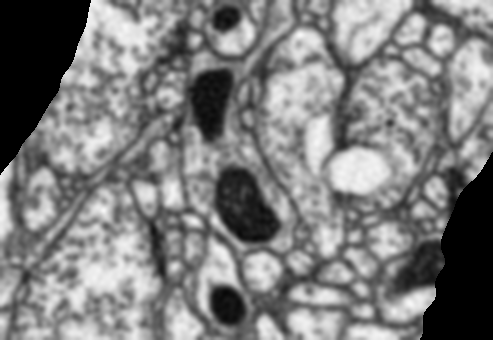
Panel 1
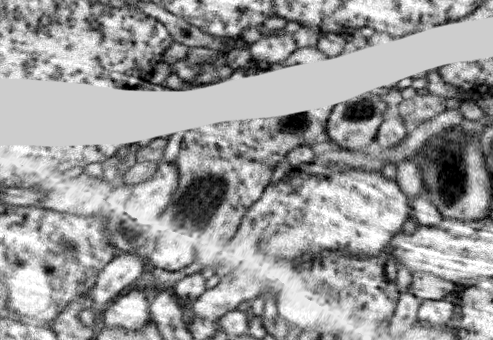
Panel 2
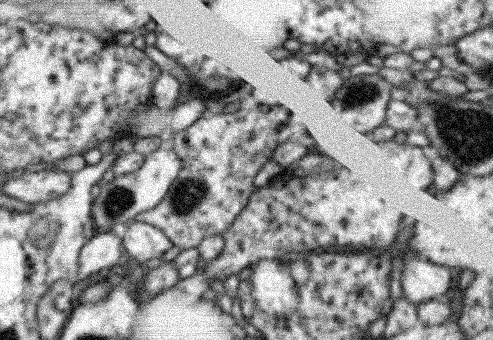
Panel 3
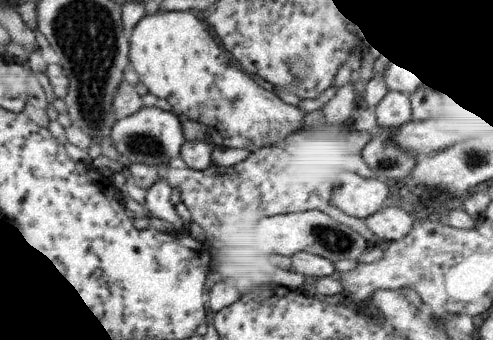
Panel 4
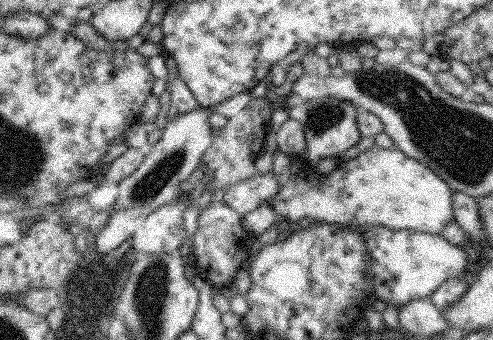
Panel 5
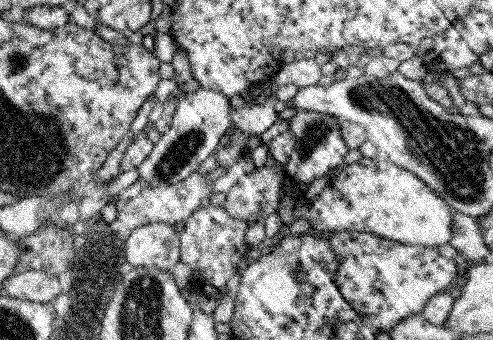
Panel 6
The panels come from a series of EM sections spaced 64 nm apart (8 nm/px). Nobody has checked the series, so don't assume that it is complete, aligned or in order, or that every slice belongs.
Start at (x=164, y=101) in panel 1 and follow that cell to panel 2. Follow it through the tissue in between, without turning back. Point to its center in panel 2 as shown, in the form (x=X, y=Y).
(x=275, y=49)

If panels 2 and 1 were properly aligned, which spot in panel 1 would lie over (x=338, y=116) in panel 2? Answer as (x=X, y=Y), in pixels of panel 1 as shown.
(x=221, y=53)

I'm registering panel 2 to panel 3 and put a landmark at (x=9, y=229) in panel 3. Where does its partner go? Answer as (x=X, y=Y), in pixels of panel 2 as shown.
(x=27, y=243)

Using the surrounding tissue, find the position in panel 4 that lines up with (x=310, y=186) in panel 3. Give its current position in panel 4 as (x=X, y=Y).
(x=197, y=114)

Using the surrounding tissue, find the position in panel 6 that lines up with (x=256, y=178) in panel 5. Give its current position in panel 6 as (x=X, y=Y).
(x=248, y=189)

